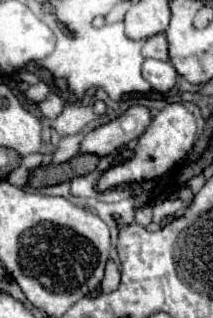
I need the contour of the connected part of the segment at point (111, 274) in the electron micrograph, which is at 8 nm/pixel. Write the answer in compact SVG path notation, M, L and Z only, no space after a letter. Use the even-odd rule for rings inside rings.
M109 259L107 267L105 267L105 279L103 279L103 283L101 283L101 291L105 291L105 293L115 291L117 285L119 285L119 269L117 269L115 261Z

